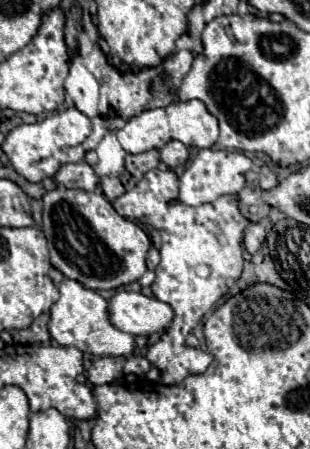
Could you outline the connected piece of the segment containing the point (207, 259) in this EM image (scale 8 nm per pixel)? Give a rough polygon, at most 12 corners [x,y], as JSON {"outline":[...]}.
{"outline":[[152,169],[112,201],[162,235],[150,285],[174,309],[146,359],[164,385],[212,355],[184,339],[242,273],[236,195],[200,207]]}

